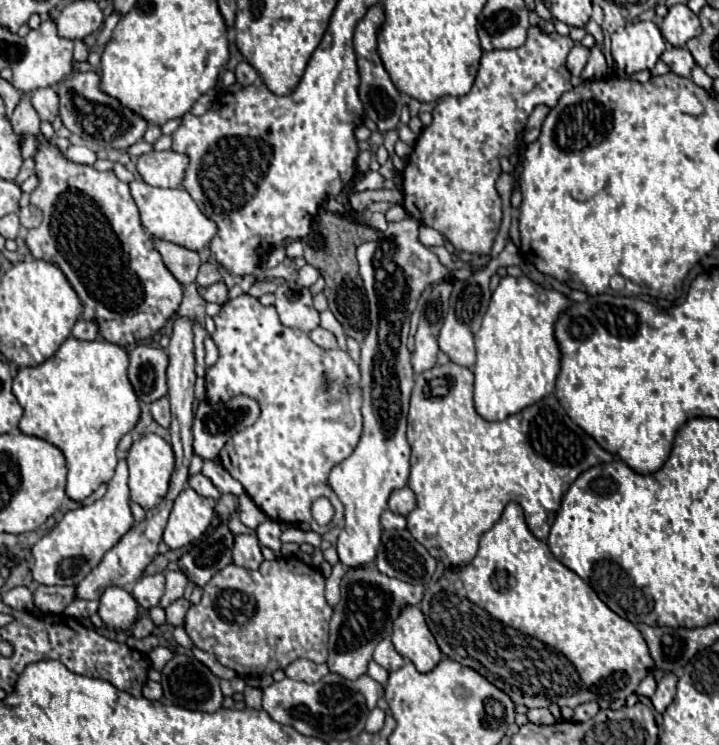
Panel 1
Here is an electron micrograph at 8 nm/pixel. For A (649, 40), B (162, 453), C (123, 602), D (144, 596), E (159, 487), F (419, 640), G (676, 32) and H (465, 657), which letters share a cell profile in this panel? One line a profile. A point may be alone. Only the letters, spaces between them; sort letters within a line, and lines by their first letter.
A
B E
C
D
F
G
H

